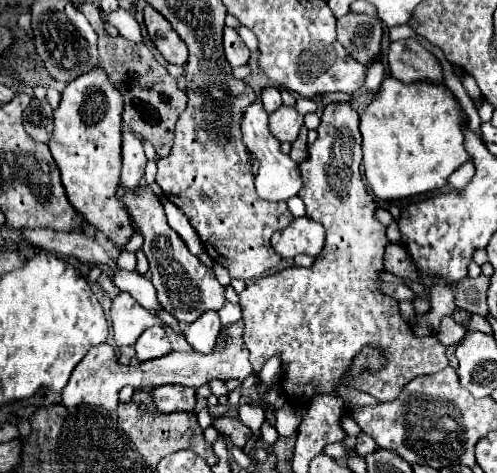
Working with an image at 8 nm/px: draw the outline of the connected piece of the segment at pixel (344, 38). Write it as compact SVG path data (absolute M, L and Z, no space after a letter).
M351 12L337 20L337 38L355 60L369 66L379 54L383 24L379 18Z

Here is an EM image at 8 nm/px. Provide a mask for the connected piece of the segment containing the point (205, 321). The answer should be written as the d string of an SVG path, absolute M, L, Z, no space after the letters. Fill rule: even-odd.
M207 312L201 318L197 318L193 324L185 326L183 336L195 352L209 354L215 348L219 330L221 330L221 322L219 322L217 312Z

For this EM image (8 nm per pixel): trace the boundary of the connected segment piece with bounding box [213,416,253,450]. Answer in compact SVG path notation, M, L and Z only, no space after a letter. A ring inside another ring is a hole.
M223 416L223 418L215 418L213 420L213 426L217 428L217 430L221 430L229 440L233 440L233 444L237 444L237 448L245 448L245 444L247 444L247 440L251 438L251 428L249 426L245 426L243 422L239 422L239 420L233 420L233 418L227 418L227 416Z

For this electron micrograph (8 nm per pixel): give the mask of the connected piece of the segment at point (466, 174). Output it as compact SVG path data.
M465 162L463 166L459 166L451 176L449 176L449 186L459 190L459 188L465 188L469 184L469 180L473 178L475 174L475 166L473 162Z

